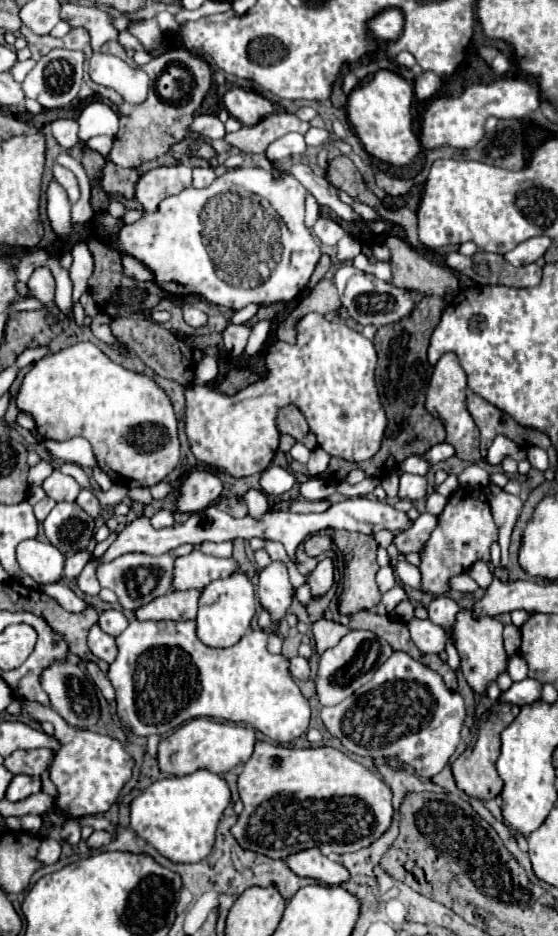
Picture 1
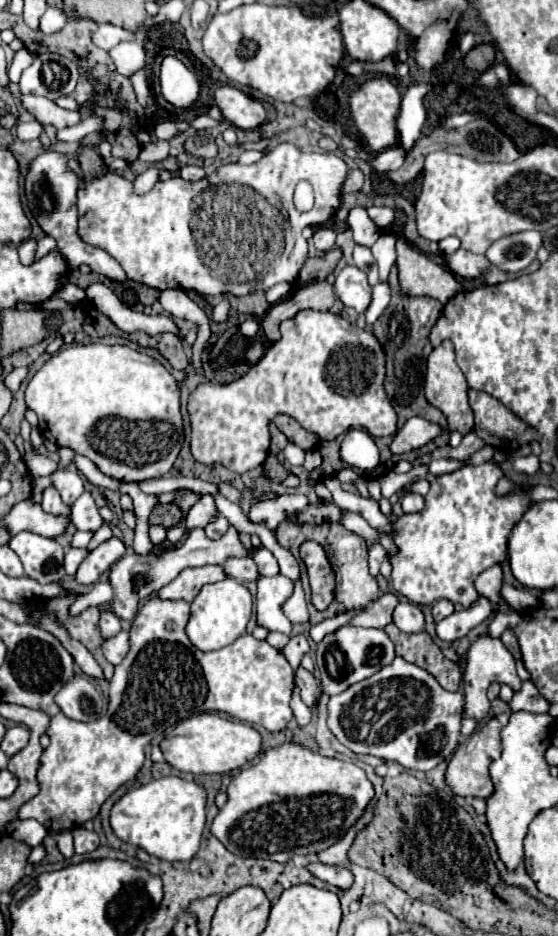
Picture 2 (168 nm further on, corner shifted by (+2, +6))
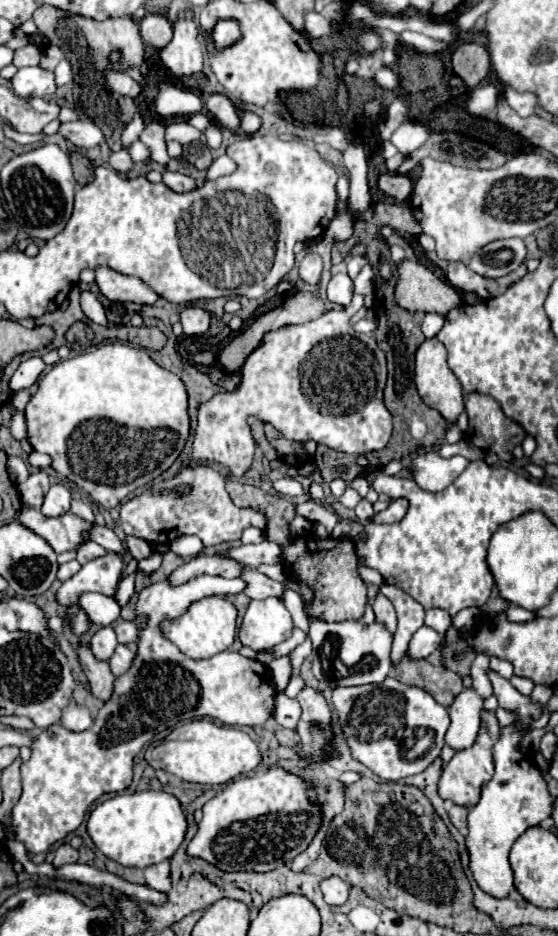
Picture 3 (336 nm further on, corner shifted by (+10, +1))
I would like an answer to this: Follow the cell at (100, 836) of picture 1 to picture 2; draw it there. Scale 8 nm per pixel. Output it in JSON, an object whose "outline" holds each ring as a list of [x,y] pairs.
{"outline":[[[76,826],[72,830],[74,834],[74,848],[76,848],[76,854],[86,854],[86,852],[92,852],[100,846],[100,838],[94,830],[86,830],[82,826]]]}

